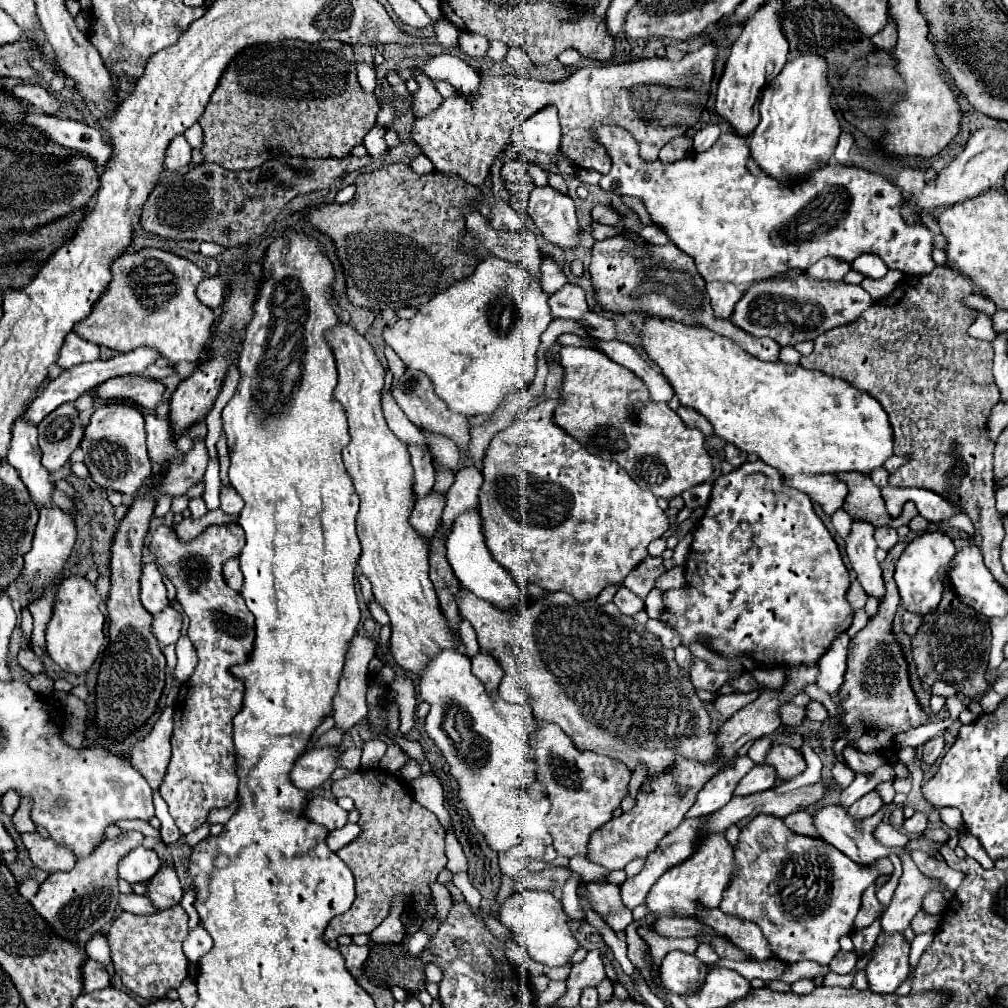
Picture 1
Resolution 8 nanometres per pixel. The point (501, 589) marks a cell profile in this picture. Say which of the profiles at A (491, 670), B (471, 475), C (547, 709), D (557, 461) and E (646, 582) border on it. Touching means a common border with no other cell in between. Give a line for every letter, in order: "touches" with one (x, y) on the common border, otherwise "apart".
A: apart
B: touches (459, 514)
C: touches (490, 601)
D: touches (493, 555)
E: apart

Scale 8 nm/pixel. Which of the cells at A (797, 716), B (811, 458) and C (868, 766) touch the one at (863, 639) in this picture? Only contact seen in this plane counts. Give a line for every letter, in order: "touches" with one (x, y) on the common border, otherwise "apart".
A: apart
B: apart
C: touches (868, 751)

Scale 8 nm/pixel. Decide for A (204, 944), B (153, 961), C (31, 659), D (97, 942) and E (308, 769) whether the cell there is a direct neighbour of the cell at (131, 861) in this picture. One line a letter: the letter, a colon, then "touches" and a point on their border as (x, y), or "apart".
A: apart
B: apart
C: apart
D: apart
E: apart

